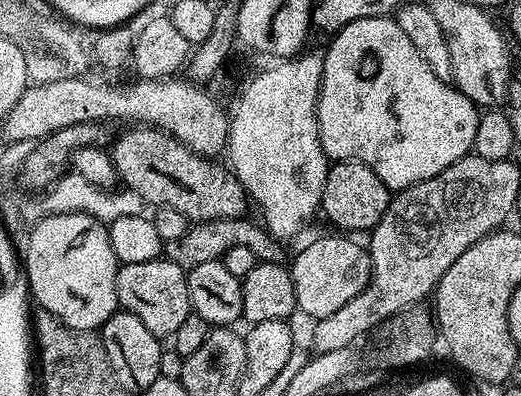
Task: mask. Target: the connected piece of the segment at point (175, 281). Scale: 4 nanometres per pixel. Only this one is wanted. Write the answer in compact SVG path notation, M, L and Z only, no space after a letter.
M164 257L138 263L123 263L117 268L117 301L131 312L151 333L159 337L172 337L175 329L187 321L191 313L189 290L185 280L187 272Z

